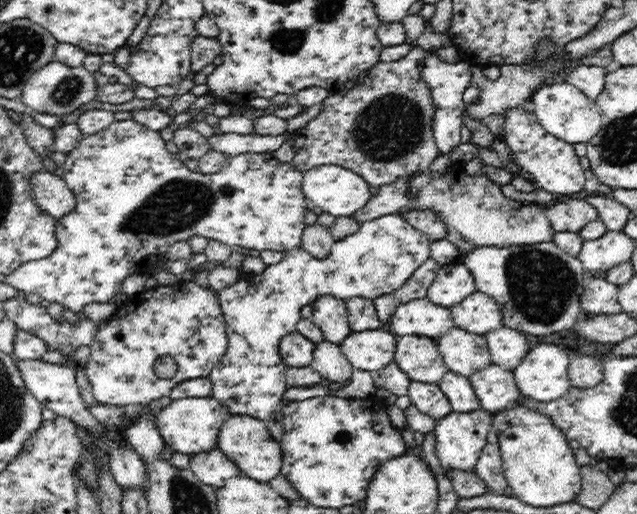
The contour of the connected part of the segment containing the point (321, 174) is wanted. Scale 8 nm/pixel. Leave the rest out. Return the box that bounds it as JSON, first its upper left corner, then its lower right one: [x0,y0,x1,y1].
[302,164,373,216]

